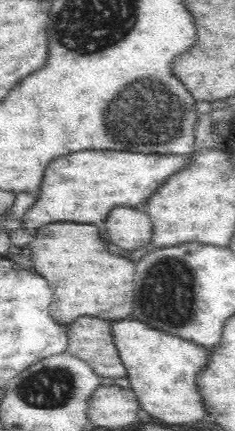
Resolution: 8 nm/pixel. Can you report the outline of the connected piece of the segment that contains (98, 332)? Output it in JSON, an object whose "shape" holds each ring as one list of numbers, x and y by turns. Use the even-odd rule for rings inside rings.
{"shape":[[83,315,65,328,68,335,67,353,90,363,101,378,127,376,111,331,113,324,109,320]]}

